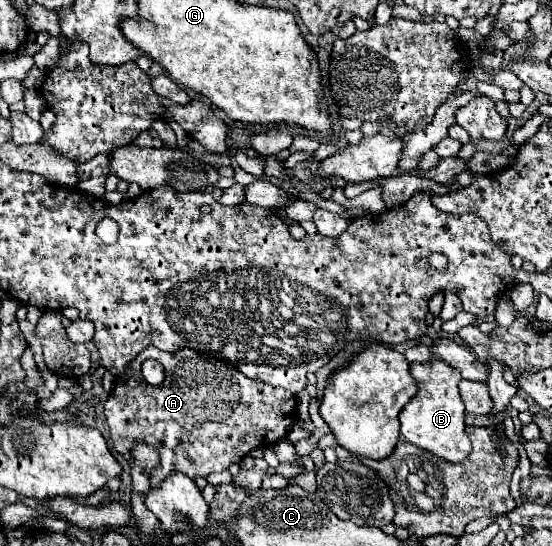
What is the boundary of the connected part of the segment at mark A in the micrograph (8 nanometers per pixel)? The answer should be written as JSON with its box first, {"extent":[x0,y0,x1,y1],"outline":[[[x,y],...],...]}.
{"extent":[105,345,297,485],"outline":[[[155,345],[153,359],[157,359],[165,369],[165,381],[161,385],[149,385],[143,379],[137,363],[131,363],[125,373],[115,377],[113,393],[105,403],[105,417],[111,429],[113,447],[125,459],[129,459],[133,441],[145,441],[157,449],[161,457],[161,467],[149,473],[151,485],[161,485],[161,481],[165,481],[165,477],[175,471],[185,473],[189,479],[197,479],[199,475],[207,477],[215,471],[225,471],[229,469],[229,465],[241,463],[251,449],[269,447],[273,445],[273,441],[287,437],[297,421],[297,399],[293,393],[281,387],[271,387],[257,379],[249,379],[225,361],[219,361],[195,349],[179,349],[175,353],[167,353],[159,351]]]}

